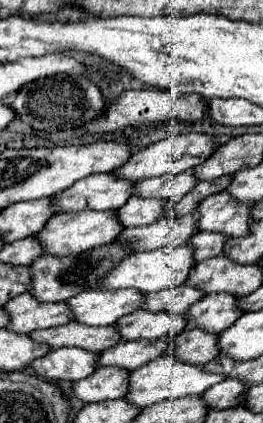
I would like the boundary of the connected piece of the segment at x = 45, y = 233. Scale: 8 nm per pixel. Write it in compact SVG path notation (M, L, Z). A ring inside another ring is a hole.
M79 211L79 213L65 213L65 215L53 215L45 227L35 233L33 237L43 247L45 255L55 257L69 257L69 255L81 255L85 251L91 251L95 247L107 245L117 237L117 231L121 231L121 223L115 215L115 211Z

